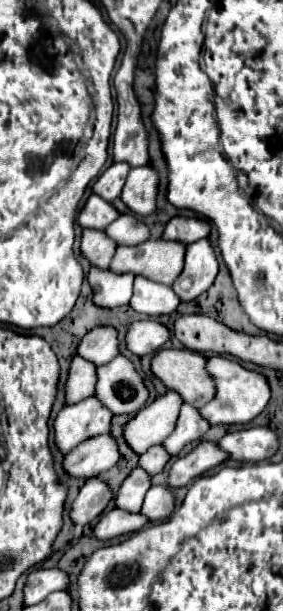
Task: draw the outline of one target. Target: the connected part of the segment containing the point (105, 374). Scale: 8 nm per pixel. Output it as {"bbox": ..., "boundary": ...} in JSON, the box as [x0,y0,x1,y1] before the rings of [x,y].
{"bbox":[95,354,149,414],"boundary":[[[123,354],[113,358],[109,364],[99,366],[97,378],[95,394],[115,414],[137,414],[149,398],[143,378],[133,362]]]}

